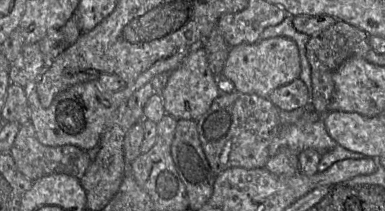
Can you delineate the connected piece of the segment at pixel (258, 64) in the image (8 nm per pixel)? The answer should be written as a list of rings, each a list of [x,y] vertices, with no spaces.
[[[279,36],[231,47],[223,68],[223,76],[229,79],[239,92],[268,98],[274,89],[299,78],[300,71],[297,44],[290,38]]]

